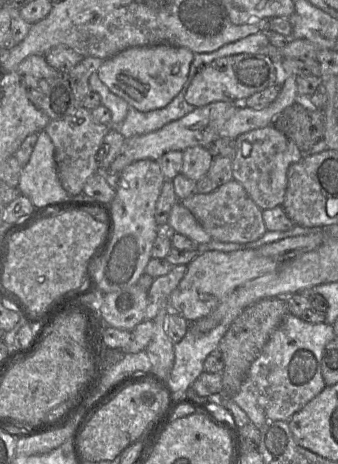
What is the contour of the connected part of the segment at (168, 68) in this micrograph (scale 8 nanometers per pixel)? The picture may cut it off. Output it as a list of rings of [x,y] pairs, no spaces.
[[[169,45],[132,47],[103,60],[97,70],[109,90],[141,112],[166,107],[184,87],[194,53]]]

